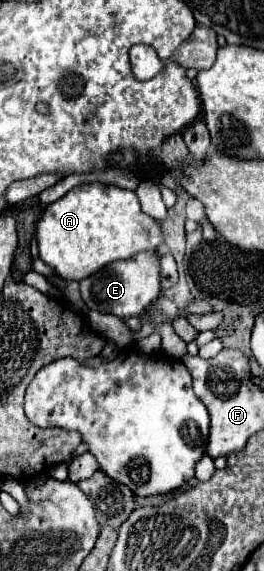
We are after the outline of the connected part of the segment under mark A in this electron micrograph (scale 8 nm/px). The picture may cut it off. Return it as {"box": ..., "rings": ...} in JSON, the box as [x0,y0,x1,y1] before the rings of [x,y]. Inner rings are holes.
{"box":[37,183,163,281],"rings":[[[101,183],[81,185],[45,207],[37,223],[39,259],[65,281],[81,281],[113,261],[133,259],[137,253],[157,253],[163,245],[159,223],[141,211],[133,191]]]}

